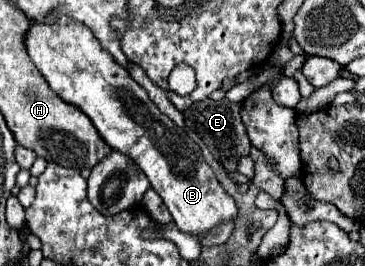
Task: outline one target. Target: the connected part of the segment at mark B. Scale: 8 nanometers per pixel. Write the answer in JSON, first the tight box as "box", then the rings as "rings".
{"box":[26,17,238,237],"rings":[[[58,17],[54,25],[34,21],[26,35],[26,47],[32,55],[32,63],[48,85],[62,95],[64,101],[80,107],[112,149],[136,161],[150,179],[154,191],[162,197],[180,231],[204,237],[212,227],[238,217],[234,197],[218,183],[200,147],[182,127],[160,113],[148,93],[100,47],[88,27],[70,17]]]}

